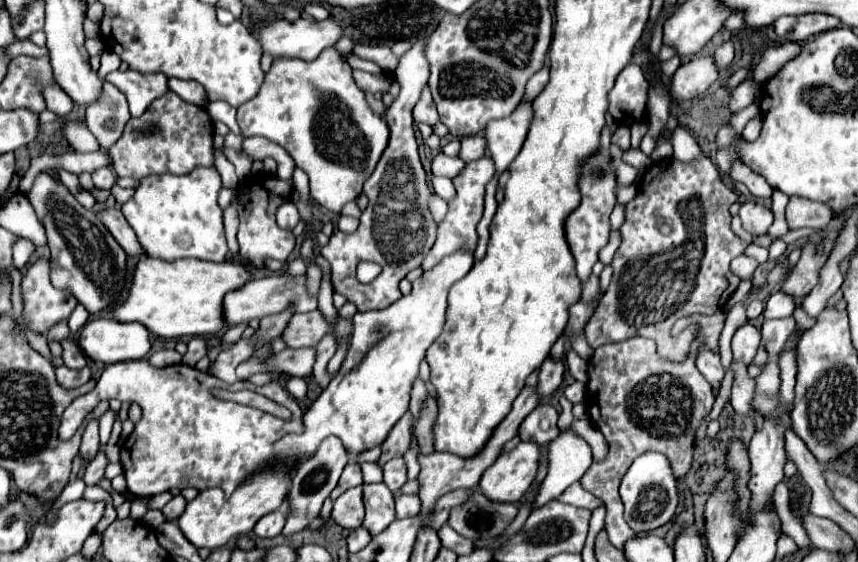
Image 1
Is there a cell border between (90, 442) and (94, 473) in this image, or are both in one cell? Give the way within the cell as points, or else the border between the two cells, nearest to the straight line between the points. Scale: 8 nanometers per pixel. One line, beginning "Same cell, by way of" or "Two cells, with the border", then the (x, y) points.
Two cells, with the border (83, 479), (87, 466), (89, 466), (89, 464), (98, 454), (98, 451), (100, 451), (101, 449)

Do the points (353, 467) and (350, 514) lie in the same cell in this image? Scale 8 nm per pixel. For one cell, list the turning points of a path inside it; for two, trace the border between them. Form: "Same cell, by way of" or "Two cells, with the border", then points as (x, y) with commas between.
Two cells, with the border (334, 501), (339, 496), (342, 496), (343, 492), (349, 490), (349, 488), (362, 486)

